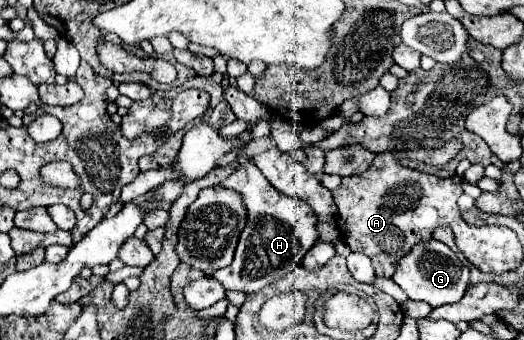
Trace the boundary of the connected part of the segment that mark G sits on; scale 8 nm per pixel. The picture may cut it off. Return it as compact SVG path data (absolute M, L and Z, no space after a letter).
M429 240L415 244L415 248L411 248L409 254L399 258L399 264L395 266L395 274L391 276L391 280L397 286L401 286L407 298L423 300L431 308L437 308L443 304L455 304L463 298L461 292L465 292L469 286L469 268L461 262L455 262L455 252L447 244Z

